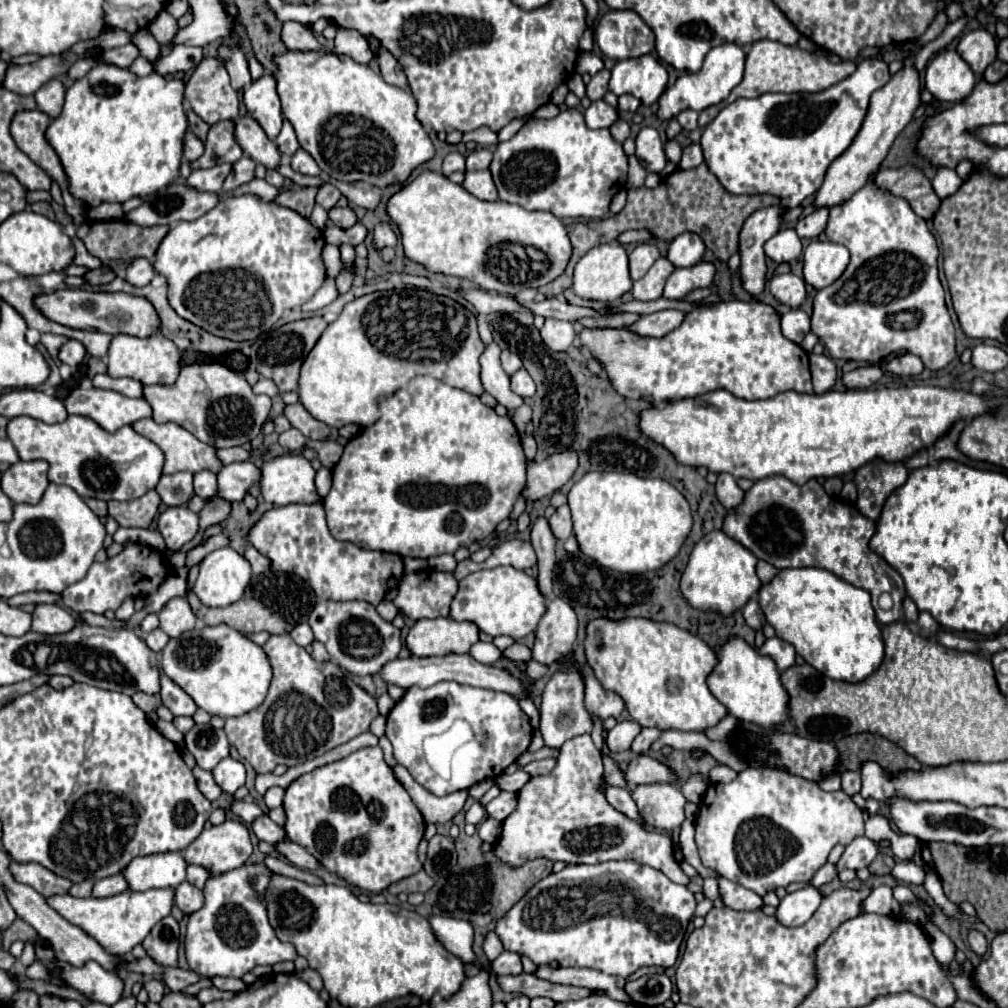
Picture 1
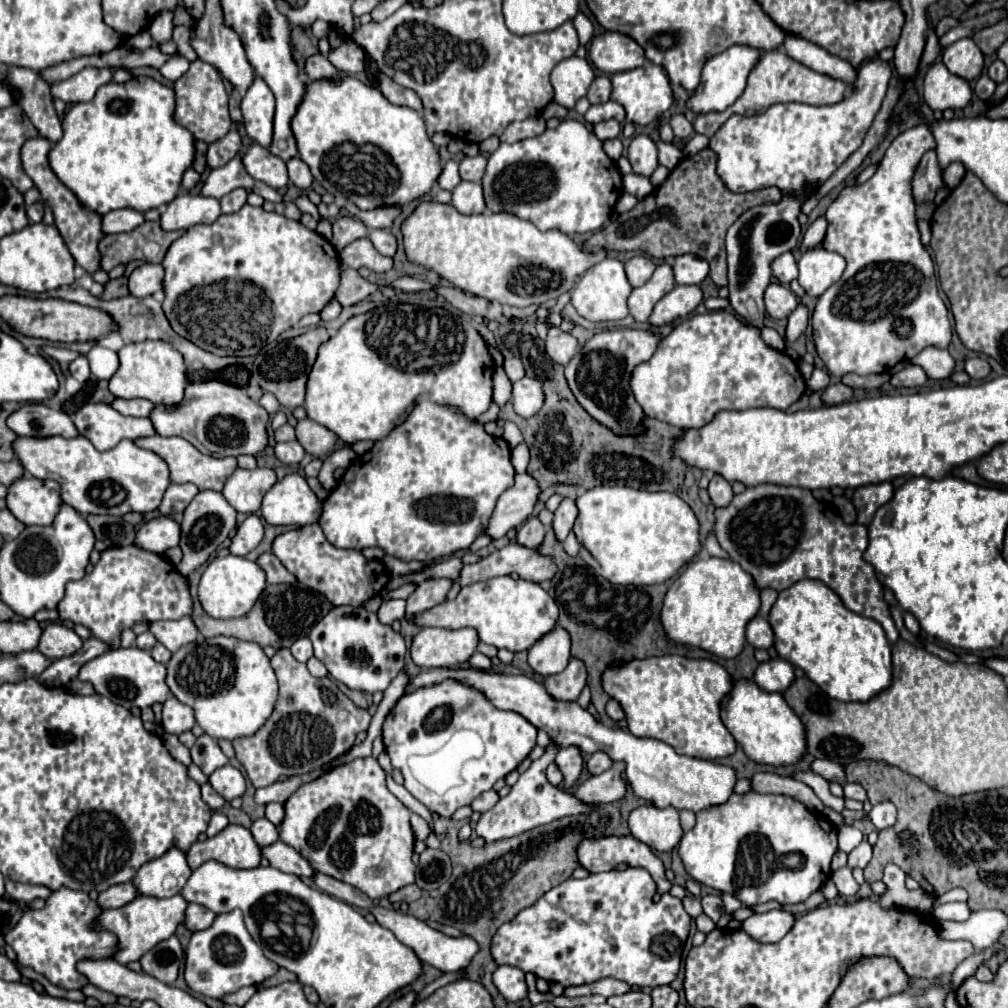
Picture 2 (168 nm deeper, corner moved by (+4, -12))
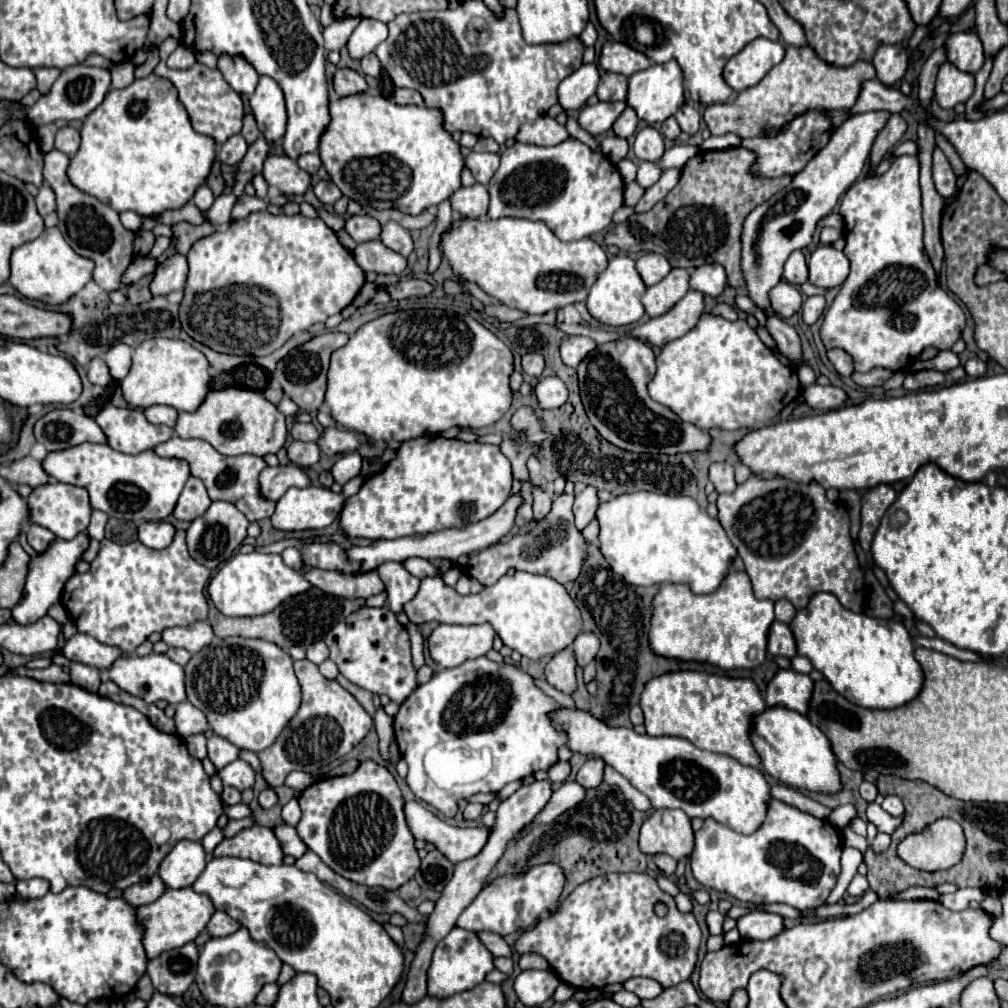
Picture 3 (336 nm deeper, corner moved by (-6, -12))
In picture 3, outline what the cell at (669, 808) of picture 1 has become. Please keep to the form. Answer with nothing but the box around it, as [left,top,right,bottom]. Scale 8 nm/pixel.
[640,810,694,860]

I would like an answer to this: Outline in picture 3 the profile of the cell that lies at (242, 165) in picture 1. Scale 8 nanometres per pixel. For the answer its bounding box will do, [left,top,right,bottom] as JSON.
[232,194,266,220]

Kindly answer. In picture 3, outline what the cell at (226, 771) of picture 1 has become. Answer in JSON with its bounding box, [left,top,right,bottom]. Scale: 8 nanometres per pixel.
[218,758,254,792]

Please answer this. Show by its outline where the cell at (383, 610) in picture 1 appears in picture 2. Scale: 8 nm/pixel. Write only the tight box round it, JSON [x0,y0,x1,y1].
[378,598,406,624]

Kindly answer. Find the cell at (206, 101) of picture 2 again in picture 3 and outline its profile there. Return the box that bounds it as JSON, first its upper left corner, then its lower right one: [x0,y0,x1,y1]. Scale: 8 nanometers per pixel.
[154,62,244,144]

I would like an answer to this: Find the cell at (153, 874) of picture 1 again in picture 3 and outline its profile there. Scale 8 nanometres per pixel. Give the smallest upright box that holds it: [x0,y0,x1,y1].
[158,840,206,888]

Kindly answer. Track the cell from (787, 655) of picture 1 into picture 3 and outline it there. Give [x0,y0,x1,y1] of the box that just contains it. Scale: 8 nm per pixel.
[766,670,812,714]

